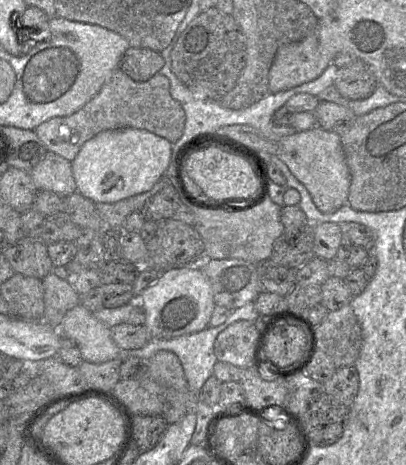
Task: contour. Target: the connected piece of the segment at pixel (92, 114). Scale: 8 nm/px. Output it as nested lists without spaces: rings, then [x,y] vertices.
[[[117,68],[100,91],[80,110],[62,117],[53,117],[40,124],[34,131],[46,146],[68,161],[73,161],[85,142],[100,132],[124,128],[149,131],[176,143],[183,135],[185,112],[170,94],[169,79],[157,73],[145,82],[137,82]]]

